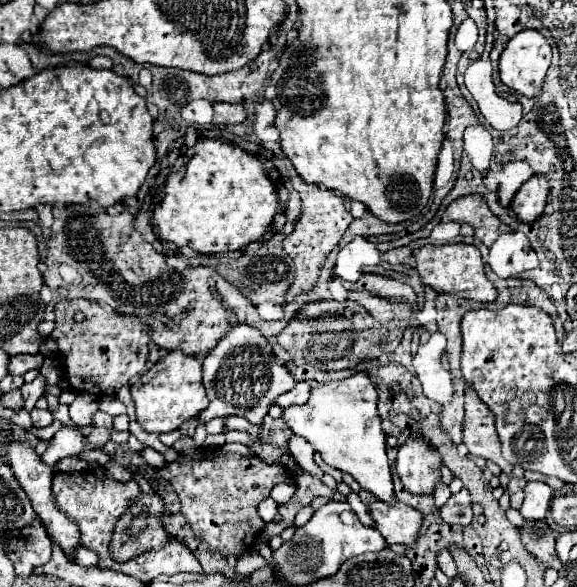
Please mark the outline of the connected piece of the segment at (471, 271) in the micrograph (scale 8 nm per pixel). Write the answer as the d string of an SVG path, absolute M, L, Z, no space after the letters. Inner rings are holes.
M469 243L423 245L415 259L417 259L415 269L419 271L419 277L423 279L423 283L429 285L431 289L439 291L439 293L451 293L457 297L465 297L465 299L473 299L473 301L485 301L485 303L497 299L497 289L487 279L481 253L475 245L469 245Z

